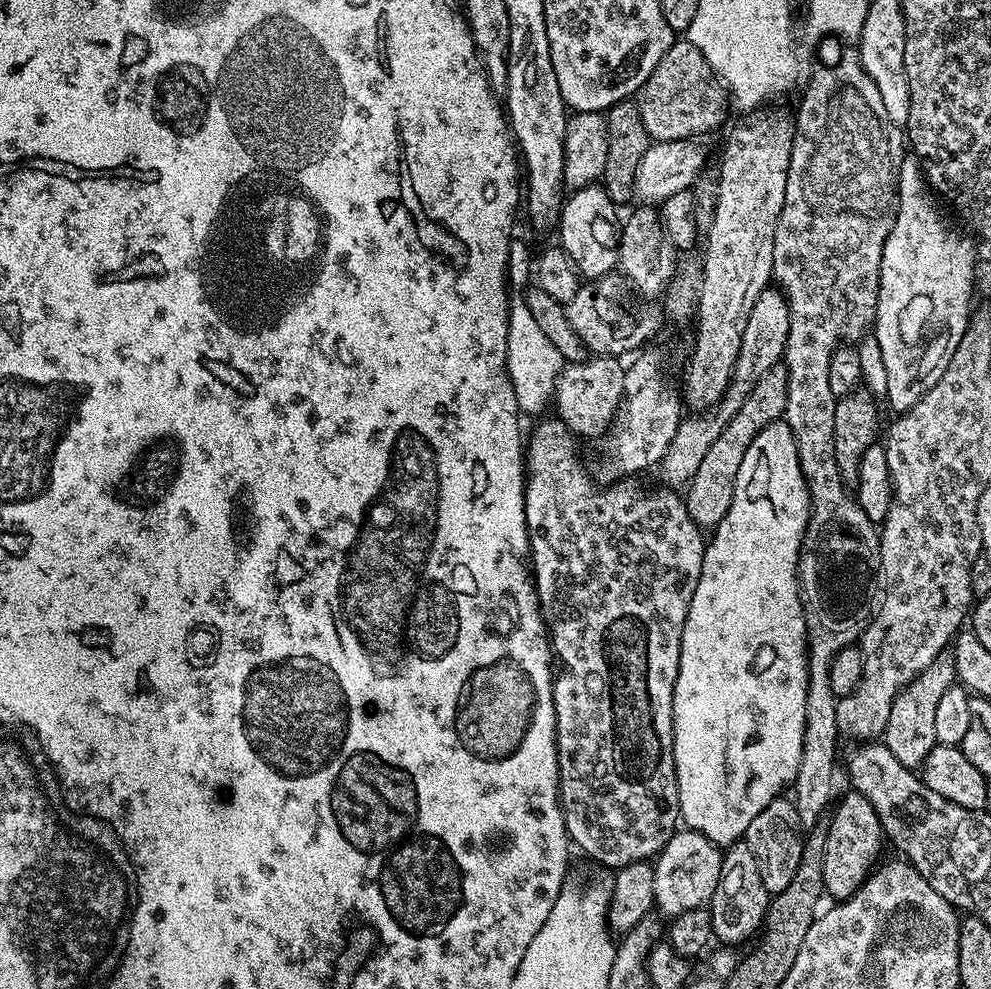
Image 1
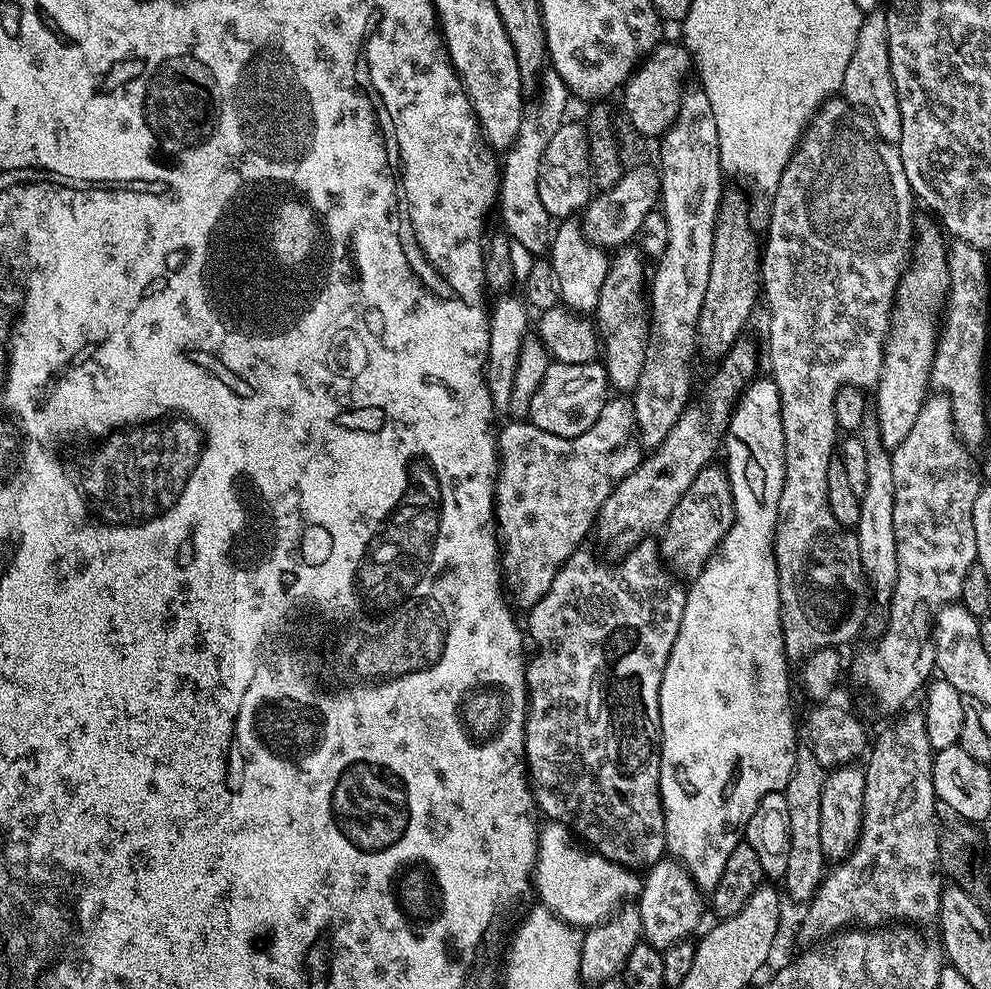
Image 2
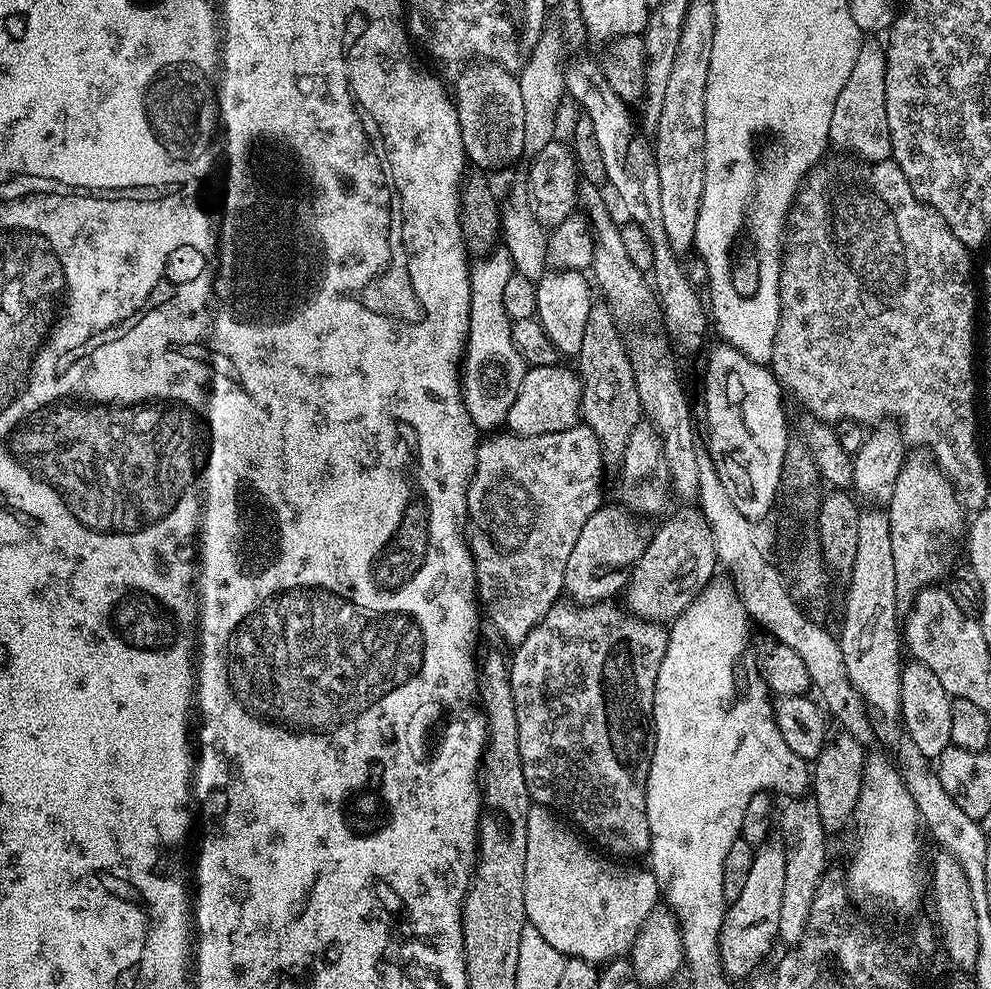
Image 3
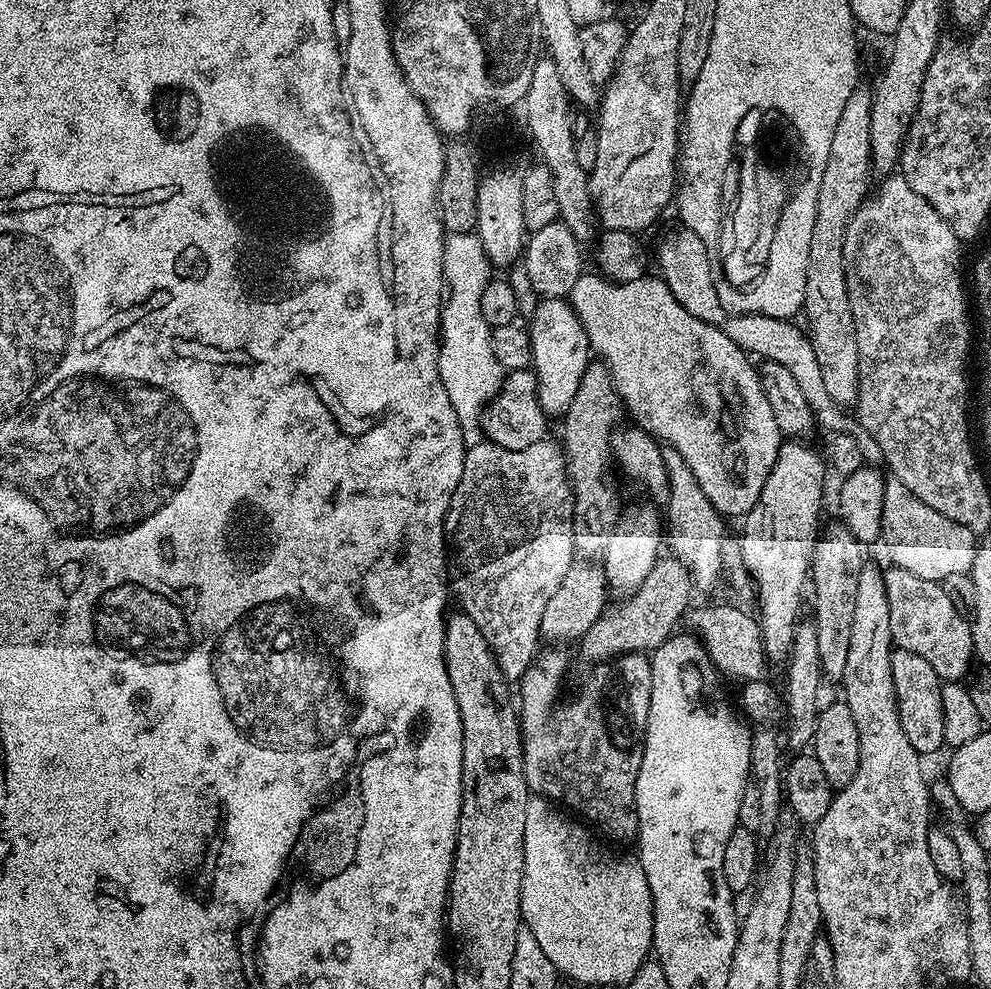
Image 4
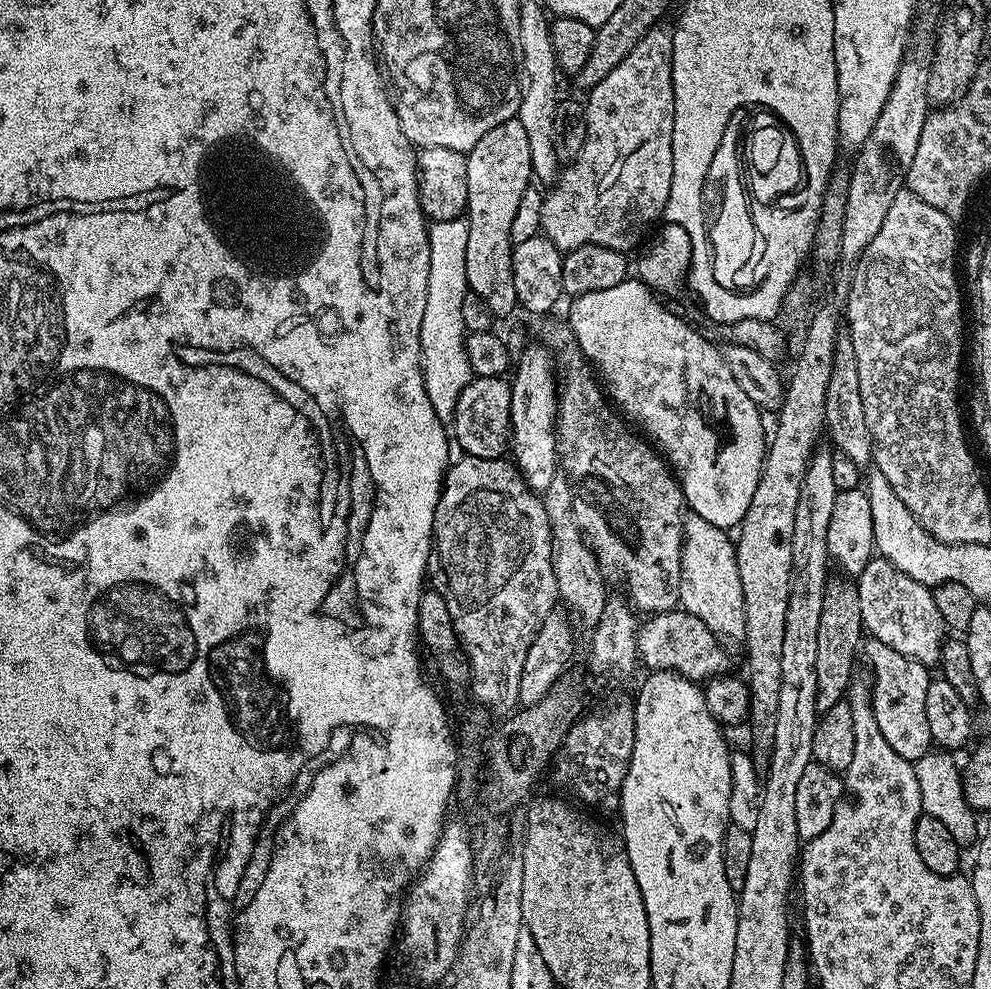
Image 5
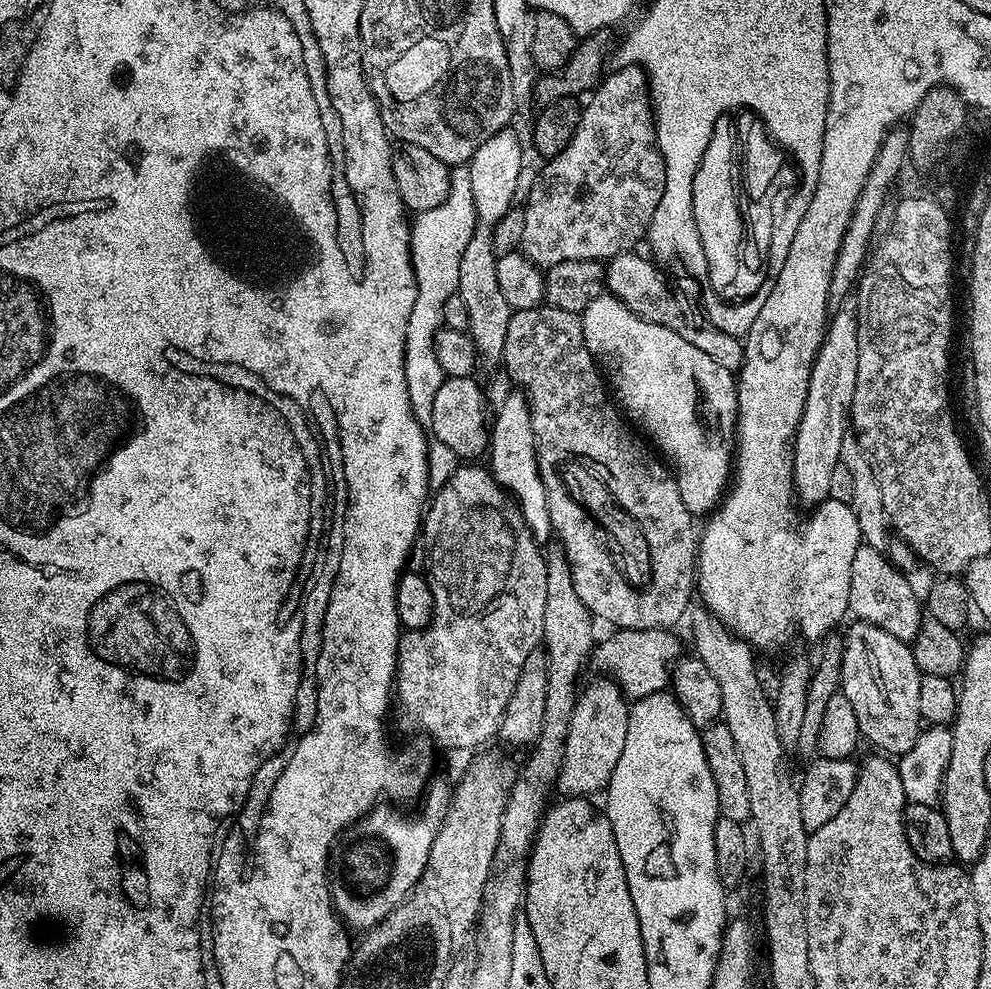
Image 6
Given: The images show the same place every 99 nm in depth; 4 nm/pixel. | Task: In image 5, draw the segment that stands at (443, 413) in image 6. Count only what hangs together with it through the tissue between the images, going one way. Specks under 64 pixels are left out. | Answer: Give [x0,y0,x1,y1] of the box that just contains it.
[450,376,512,460]

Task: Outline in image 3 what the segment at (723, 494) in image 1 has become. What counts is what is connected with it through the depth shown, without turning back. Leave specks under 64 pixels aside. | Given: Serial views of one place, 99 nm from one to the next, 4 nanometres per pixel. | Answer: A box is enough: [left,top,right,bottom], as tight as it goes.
[626,508,718,623]

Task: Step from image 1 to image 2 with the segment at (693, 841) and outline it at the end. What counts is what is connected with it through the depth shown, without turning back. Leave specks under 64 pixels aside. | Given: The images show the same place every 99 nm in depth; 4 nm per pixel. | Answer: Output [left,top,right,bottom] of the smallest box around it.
[638,858,706,950]

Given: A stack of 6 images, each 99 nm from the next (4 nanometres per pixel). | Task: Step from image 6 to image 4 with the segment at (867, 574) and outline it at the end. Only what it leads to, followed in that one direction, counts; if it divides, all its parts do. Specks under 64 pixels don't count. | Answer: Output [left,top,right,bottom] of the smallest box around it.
[884,566,974,681]

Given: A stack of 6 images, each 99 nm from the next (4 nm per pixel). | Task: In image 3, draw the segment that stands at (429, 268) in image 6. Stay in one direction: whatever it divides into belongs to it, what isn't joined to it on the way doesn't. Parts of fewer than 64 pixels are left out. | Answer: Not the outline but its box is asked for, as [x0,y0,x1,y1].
[462,244,526,430]

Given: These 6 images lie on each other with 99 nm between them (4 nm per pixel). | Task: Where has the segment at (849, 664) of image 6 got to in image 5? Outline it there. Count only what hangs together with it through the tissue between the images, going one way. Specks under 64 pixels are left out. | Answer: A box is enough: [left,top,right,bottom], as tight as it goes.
[862,638,933,762]

